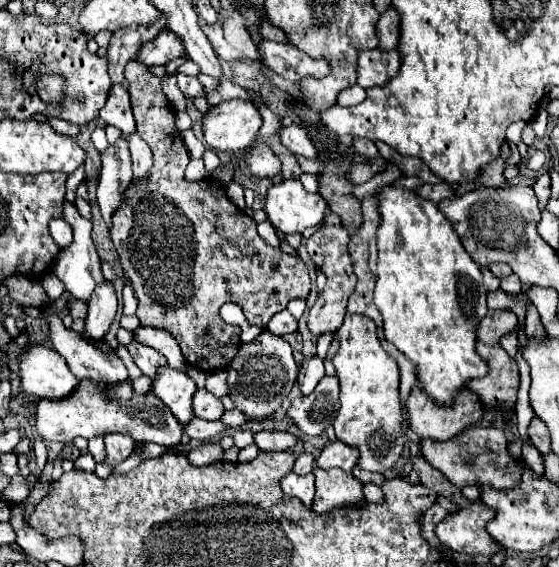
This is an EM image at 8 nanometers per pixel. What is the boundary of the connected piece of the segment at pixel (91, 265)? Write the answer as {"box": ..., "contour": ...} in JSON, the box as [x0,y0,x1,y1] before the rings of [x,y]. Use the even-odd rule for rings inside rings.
{"box":[53,200,103,300],"contour":[[[67,200],[63,204],[63,220],[73,228],[73,242],[59,252],[59,256],[57,256],[57,260],[53,264],[53,274],[65,284],[65,290],[71,292],[77,300],[89,300],[89,296],[93,294],[95,286],[99,286],[103,282],[101,260],[99,260],[99,256],[95,252],[95,246],[93,246],[93,240],[91,240],[93,224],[91,224],[91,220],[83,218],[77,212],[75,204],[71,204]]]}

